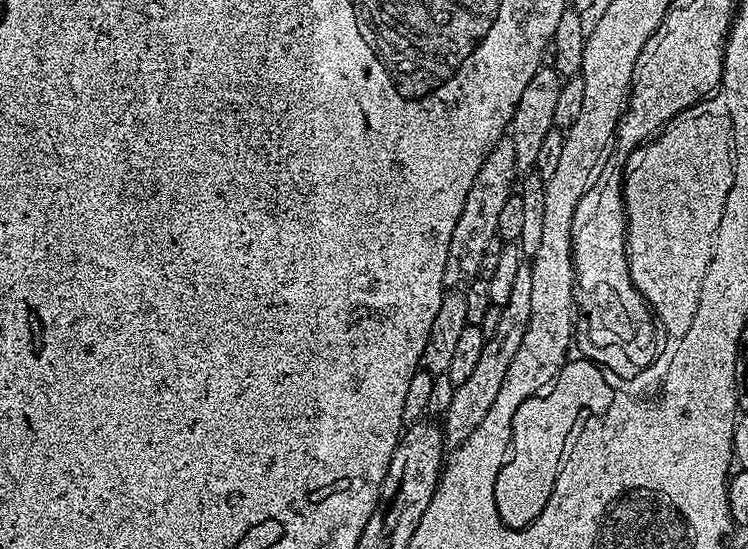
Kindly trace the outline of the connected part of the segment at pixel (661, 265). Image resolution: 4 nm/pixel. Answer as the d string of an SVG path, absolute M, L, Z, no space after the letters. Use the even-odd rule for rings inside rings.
M723 98L701 100L687 113L676 117L655 138L643 143L623 161L624 219L628 221L626 258L630 278L652 310L653 317L670 339L683 342L686 330L698 314L702 278L716 253L716 235L722 222L722 206L732 189L732 119Z

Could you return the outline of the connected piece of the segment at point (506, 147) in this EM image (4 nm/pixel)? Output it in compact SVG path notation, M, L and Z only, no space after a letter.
M505 138L494 146L486 162L482 162L482 170L478 170L478 178L474 178L474 186L470 186L470 194L466 194L466 206L462 206L462 214L458 218L458 223L454 225L454 234L450 234L450 250L446 254L444 267L445 285L460 286L460 283L463 285L465 282L477 279L485 247L490 238L497 236L498 213L501 212L506 198L514 195L516 175L518 169L514 142L510 138Z

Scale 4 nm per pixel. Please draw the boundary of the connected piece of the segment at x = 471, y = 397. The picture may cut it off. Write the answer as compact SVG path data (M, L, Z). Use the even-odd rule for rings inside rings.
M521 262L514 283L511 285L510 298L496 312L498 313L496 325L493 326L492 332L490 328L487 333L482 346L482 354L478 358L477 364L474 365L470 378L466 378L466 382L456 385L454 398L448 409L442 414L444 443L449 449L459 448L462 442L466 442L466 438L470 438L470 434L482 422L482 418L486 418L486 413L490 410L490 405L494 402L498 390L502 390L506 369L510 367L510 362L514 362L514 353L517 352L518 346L522 346L526 326L530 326L532 283L534 283L534 278L531 263Z

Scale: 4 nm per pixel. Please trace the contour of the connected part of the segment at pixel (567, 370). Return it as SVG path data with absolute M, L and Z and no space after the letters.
M569 359L550 387L528 397L512 417L512 446L506 462L514 476L508 476L508 496L512 494L514 502L528 502L530 512L540 512L548 505L570 437L577 427L576 419L584 414L580 409L582 396L590 396L590 392L614 392L613 385L600 375L601 369L591 360Z

